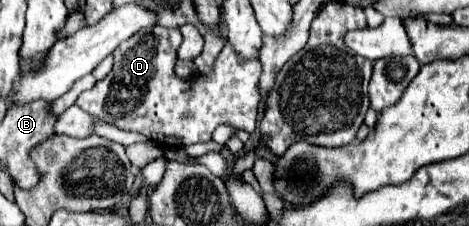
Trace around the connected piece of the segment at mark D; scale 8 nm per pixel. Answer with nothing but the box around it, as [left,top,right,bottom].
[76,26,260,146]

